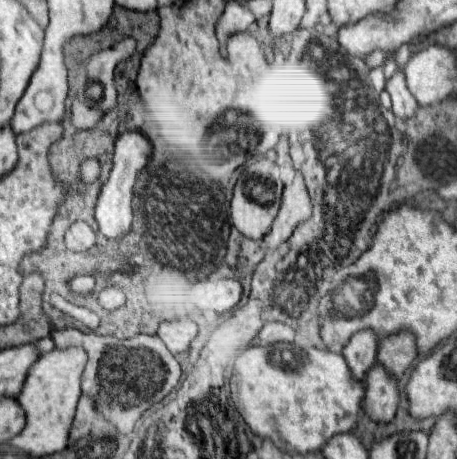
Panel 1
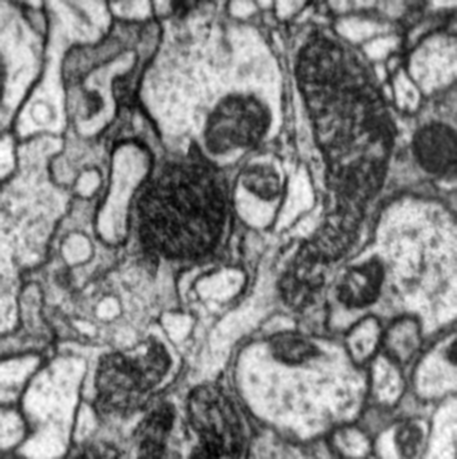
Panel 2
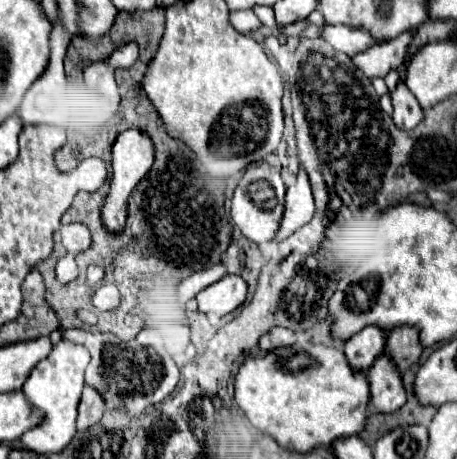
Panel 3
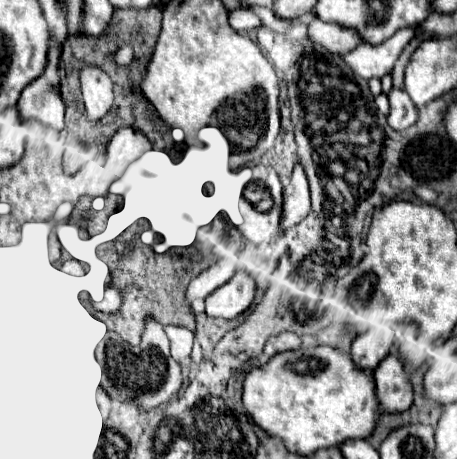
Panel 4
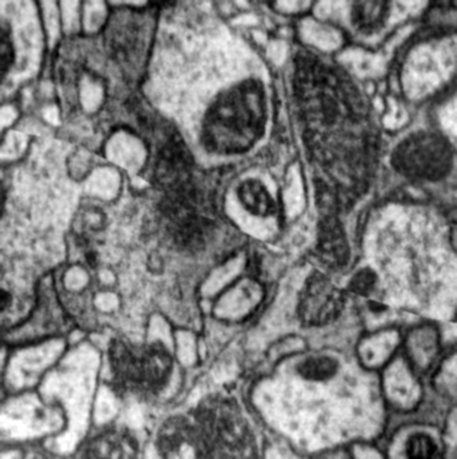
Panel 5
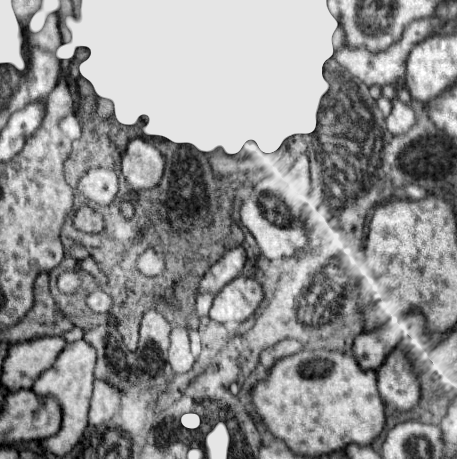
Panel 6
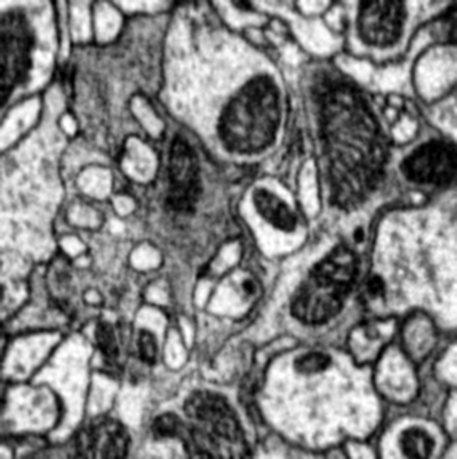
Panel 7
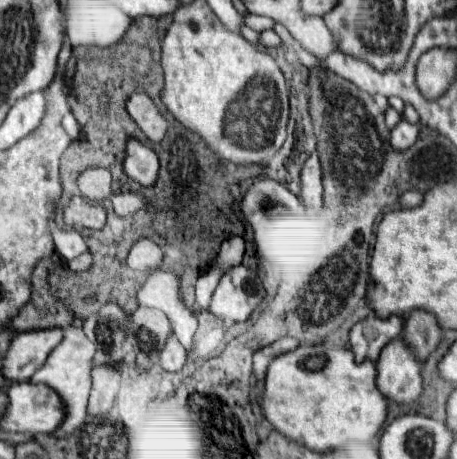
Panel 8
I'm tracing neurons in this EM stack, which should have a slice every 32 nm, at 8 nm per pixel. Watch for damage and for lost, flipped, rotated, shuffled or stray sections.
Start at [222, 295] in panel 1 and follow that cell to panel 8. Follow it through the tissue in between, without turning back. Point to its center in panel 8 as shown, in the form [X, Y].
[241, 290]

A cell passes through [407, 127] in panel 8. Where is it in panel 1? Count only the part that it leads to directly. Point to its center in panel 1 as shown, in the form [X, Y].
[405, 106]

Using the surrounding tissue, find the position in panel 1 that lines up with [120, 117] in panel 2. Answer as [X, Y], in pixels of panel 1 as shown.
[122, 106]

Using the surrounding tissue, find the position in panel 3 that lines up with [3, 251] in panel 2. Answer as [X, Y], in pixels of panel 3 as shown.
[5, 240]

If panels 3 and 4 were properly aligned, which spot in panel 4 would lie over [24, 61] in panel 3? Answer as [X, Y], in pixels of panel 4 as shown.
[19, 59]

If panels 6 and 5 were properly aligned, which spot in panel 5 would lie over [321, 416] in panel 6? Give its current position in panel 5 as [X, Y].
[326, 415]

